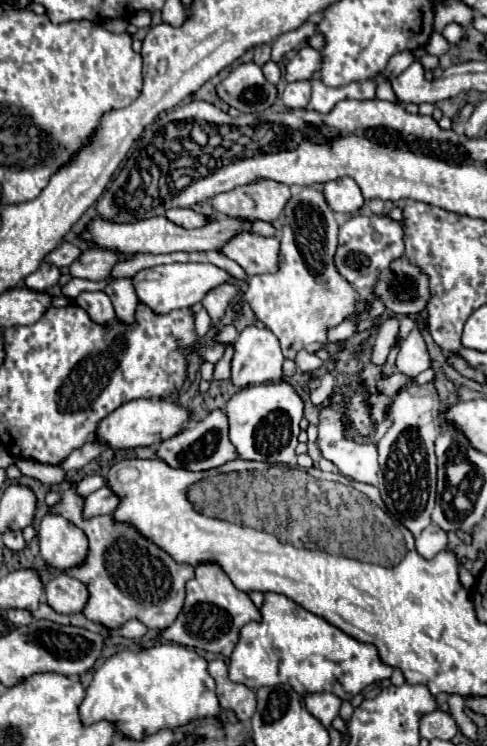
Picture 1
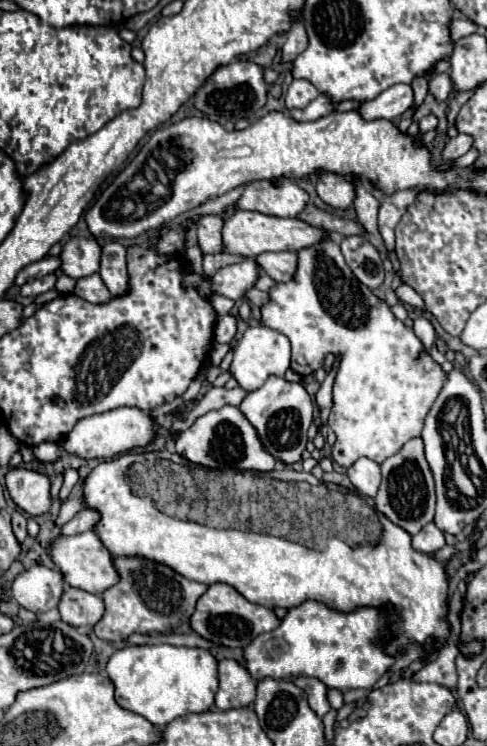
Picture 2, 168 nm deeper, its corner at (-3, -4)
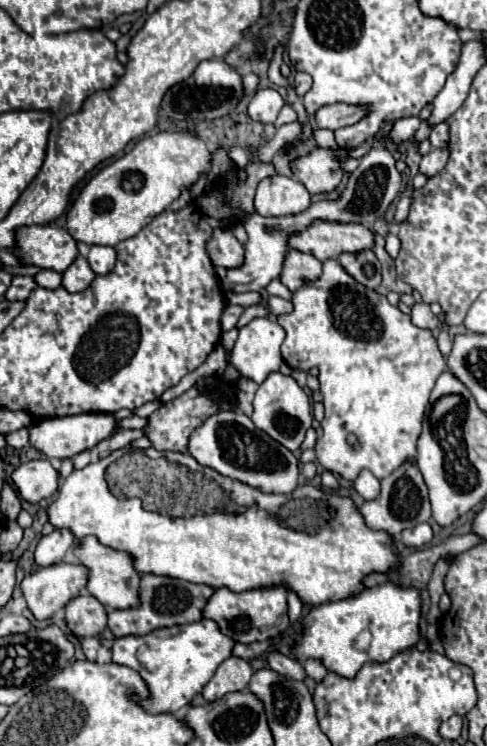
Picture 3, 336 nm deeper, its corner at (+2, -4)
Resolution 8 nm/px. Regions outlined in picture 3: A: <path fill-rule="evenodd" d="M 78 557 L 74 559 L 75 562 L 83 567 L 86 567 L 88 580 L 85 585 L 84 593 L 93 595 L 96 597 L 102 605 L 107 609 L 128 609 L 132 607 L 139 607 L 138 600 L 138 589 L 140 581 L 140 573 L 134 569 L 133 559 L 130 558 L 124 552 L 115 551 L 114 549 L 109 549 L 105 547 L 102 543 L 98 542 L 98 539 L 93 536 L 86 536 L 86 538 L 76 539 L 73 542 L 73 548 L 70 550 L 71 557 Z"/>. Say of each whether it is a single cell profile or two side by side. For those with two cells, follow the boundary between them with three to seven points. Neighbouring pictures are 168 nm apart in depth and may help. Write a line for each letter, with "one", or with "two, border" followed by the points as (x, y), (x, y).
A: one

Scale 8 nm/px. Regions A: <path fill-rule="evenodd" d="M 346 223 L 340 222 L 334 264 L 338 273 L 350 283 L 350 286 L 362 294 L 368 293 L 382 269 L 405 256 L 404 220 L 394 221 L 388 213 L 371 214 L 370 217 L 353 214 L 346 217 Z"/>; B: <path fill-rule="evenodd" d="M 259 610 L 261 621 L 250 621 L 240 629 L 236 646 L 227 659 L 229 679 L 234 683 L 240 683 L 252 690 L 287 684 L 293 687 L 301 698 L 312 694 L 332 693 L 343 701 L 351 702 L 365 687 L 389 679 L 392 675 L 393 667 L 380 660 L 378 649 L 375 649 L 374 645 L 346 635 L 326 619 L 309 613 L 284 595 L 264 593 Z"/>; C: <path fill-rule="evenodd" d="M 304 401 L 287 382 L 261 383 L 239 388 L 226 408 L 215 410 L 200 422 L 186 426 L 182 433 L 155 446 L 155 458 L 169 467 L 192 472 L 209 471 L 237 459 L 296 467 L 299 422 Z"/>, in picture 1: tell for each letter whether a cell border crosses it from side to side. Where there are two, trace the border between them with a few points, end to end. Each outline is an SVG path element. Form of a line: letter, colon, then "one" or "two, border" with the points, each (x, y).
A: one
B: one
C: two, border (223, 410), (228, 423), (227, 437), (238, 458)

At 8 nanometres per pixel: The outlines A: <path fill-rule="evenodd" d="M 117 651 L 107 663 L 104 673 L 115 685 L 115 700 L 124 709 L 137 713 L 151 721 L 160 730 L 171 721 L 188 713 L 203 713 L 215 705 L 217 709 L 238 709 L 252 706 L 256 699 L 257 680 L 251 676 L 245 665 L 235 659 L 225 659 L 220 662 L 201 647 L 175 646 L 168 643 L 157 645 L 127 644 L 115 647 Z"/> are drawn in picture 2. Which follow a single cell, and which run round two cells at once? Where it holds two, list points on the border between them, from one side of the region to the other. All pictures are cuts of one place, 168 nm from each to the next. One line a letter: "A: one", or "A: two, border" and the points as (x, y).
A: two, border (218, 662), (217, 687), (213, 698), (214, 704)

